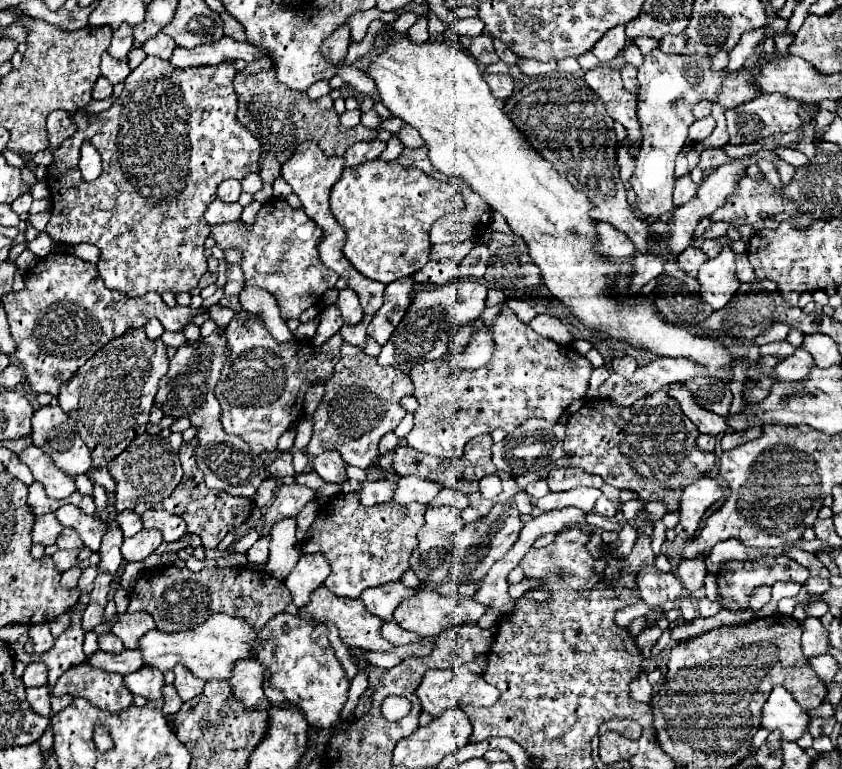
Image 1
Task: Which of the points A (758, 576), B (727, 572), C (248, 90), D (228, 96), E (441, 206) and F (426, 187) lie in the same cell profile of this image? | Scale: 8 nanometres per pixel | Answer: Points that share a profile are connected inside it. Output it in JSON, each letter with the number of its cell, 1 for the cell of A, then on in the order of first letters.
{"A":1,"B":1,"C":2,"D":3,"E":4,"F":4}

